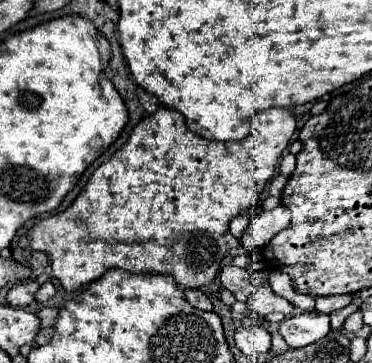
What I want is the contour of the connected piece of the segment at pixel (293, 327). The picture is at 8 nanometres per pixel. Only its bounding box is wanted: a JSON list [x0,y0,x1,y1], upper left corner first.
[280,313,330,347]

